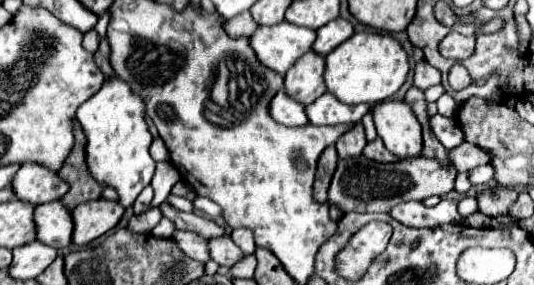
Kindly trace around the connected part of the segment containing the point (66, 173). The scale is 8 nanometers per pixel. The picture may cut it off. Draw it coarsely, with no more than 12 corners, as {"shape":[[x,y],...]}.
{"shape":[[78,123],[76,145],[58,175],[70,183],[60,199],[70,211],[100,199],[102,183],[86,167],[86,137]]}

